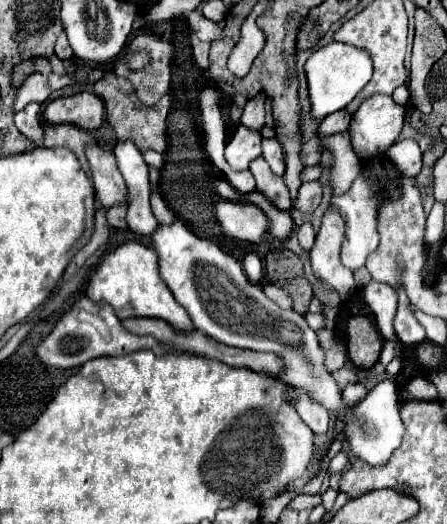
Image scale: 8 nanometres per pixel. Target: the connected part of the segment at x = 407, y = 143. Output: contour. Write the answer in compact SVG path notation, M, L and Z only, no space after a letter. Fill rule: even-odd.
M401 140L393 144L387 152L385 158L401 172L403 176L417 176L421 172L421 148L415 140Z

